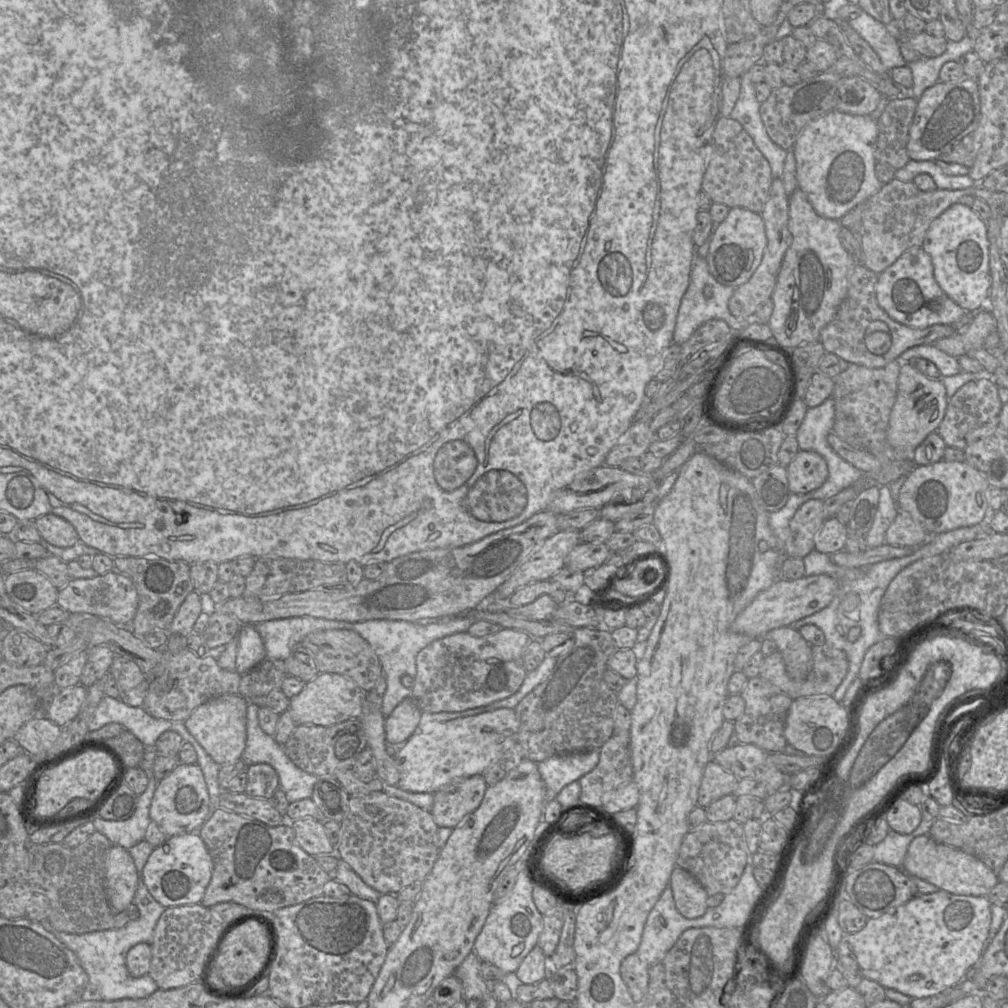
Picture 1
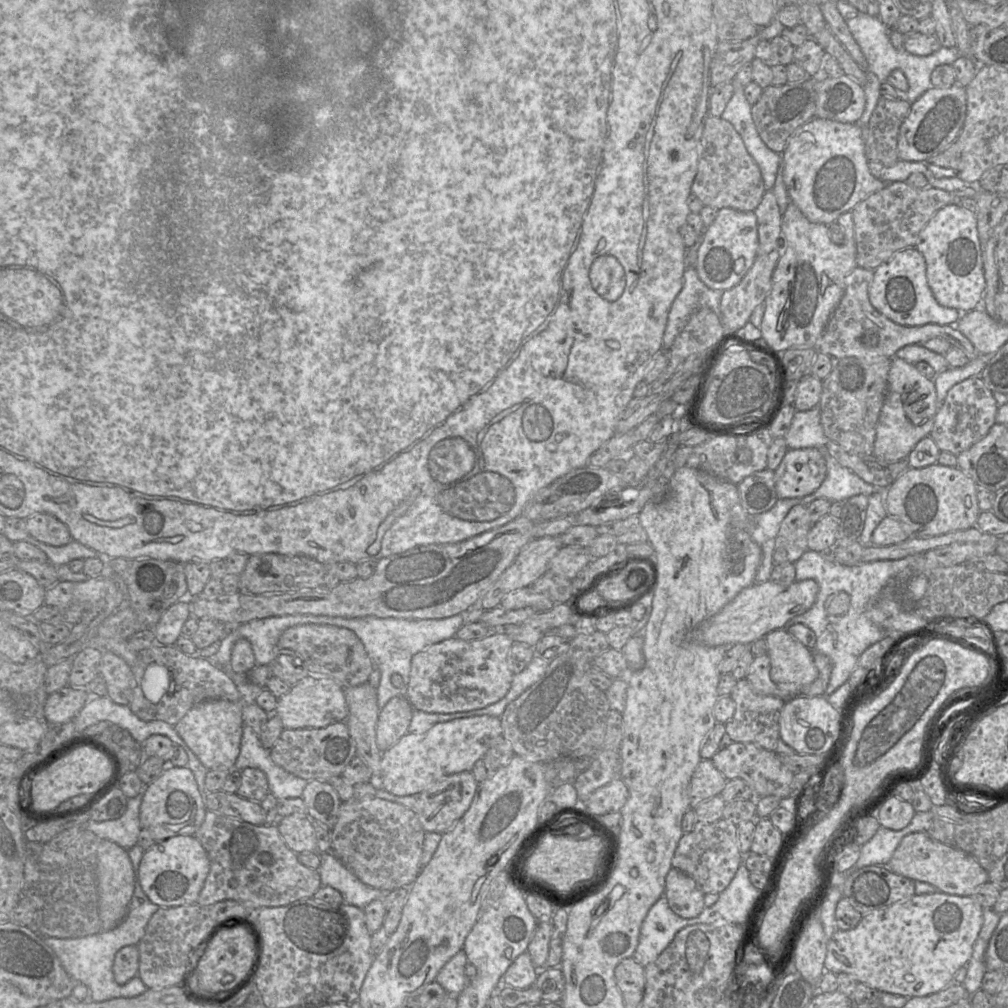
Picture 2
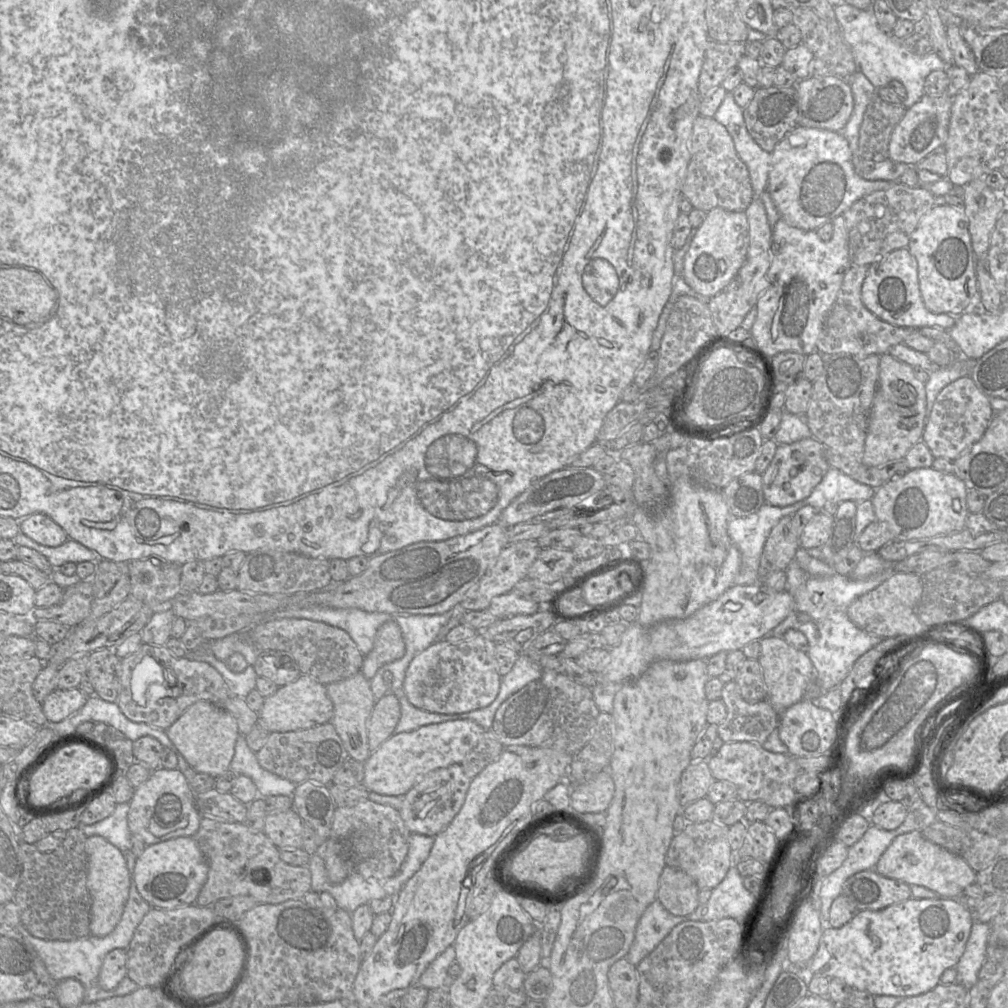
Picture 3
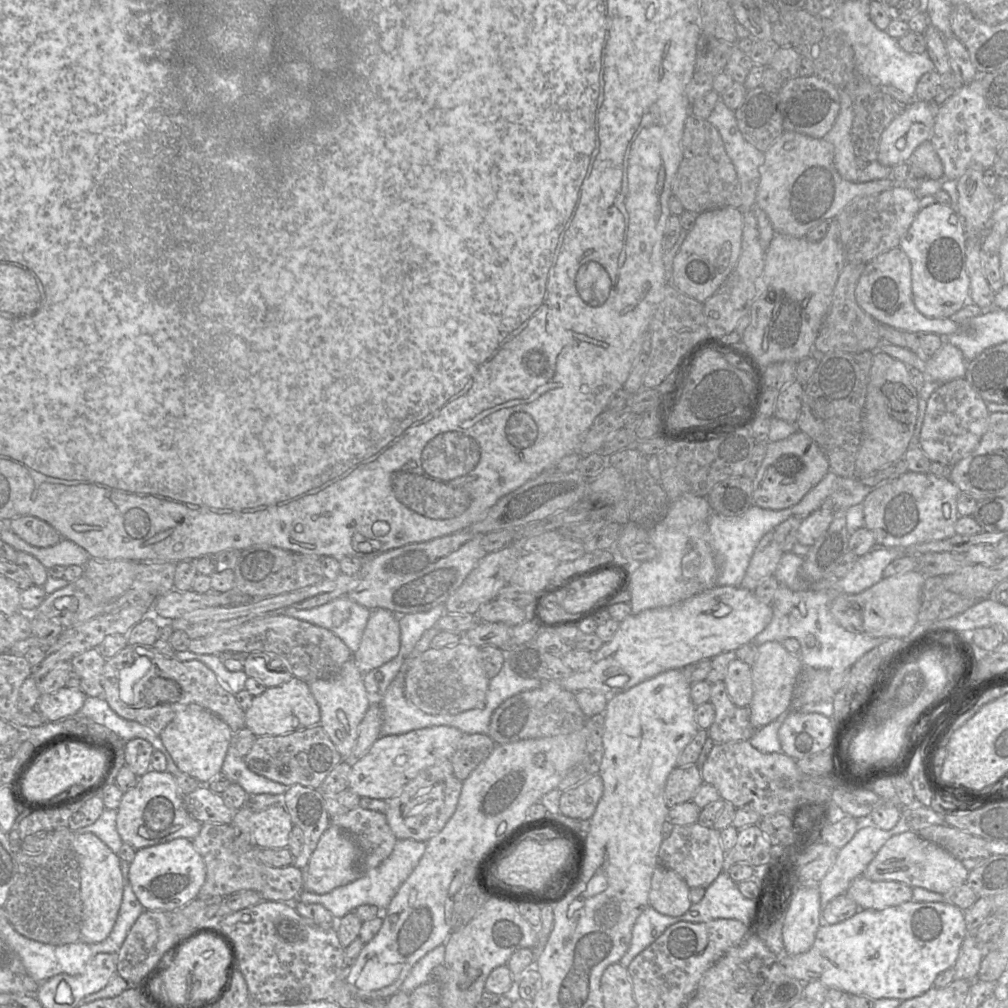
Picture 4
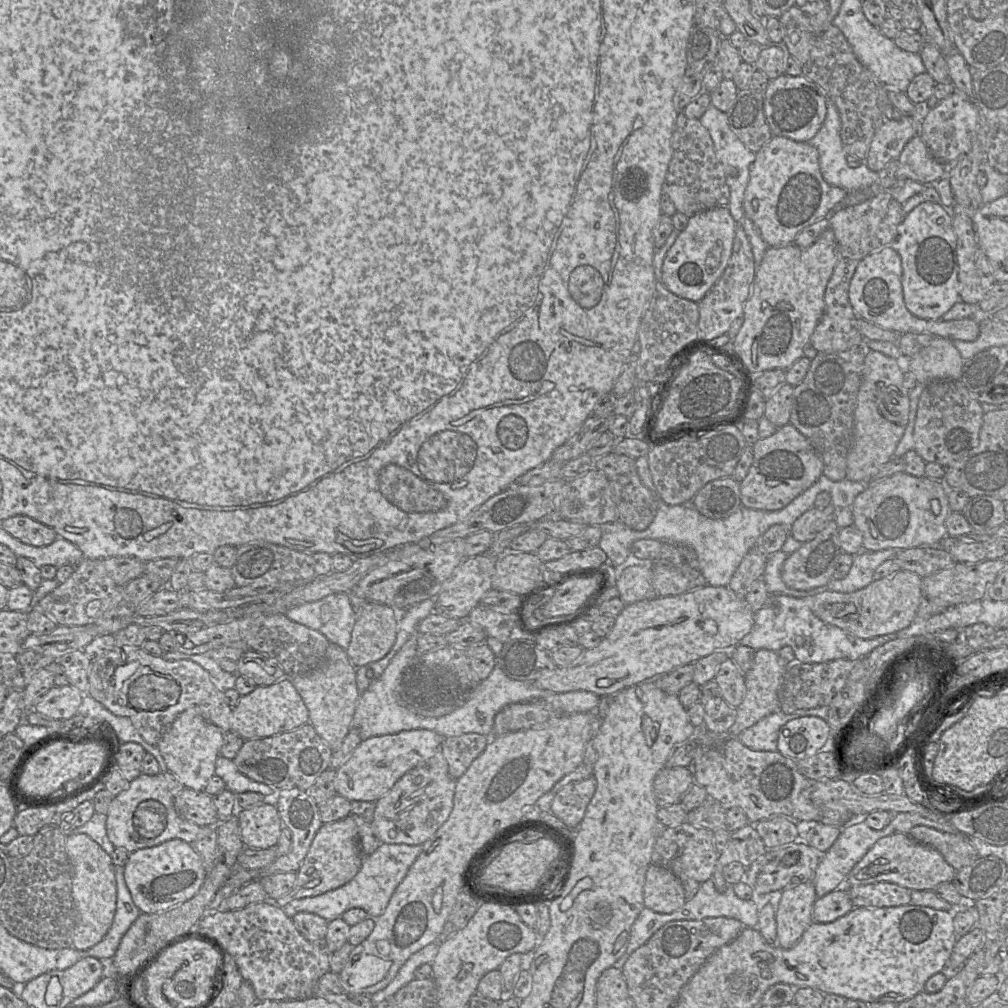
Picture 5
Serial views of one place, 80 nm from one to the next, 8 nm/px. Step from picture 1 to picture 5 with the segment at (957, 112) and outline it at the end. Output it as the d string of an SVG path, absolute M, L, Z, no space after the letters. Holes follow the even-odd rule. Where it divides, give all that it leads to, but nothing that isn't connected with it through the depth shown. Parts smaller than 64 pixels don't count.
M925 102L916 105L916 114L911 116L902 116L898 121L885 121L884 124L876 131L870 144L869 153L865 159L865 163L870 170L880 172L889 162L892 160L898 160L904 146L913 137L919 135L922 120L931 109L927 108Z

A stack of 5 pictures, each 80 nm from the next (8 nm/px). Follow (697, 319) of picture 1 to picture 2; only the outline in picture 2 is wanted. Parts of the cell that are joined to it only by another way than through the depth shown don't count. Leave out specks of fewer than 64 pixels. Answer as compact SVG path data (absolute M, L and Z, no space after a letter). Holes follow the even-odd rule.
M687 266L683 287L674 299L662 338L662 348L670 348L686 325L691 314L698 309L712 310L720 320L720 300L723 291L708 288L698 277L695 266Z

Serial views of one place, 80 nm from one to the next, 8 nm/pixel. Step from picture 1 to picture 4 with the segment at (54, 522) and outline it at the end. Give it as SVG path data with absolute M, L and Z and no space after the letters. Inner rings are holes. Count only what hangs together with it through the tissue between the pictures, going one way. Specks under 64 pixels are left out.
M20 516L7 522L7 528L28 544L46 548L57 544L62 536L49 523L34 517Z

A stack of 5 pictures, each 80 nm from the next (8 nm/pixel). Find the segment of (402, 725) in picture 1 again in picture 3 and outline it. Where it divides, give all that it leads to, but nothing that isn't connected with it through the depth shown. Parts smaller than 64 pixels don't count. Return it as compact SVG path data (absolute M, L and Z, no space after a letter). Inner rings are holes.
M386 694L375 702L366 722L371 753L394 734L400 715L400 703L395 694Z

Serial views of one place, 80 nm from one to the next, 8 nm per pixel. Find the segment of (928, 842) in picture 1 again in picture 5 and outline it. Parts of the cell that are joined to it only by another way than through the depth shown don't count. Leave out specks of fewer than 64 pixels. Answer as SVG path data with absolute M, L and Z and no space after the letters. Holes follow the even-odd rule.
M894 833L879 839L849 873L848 887L878 882L894 883L909 890L933 890L944 882L952 882L956 870L934 848L924 845L908 834Z

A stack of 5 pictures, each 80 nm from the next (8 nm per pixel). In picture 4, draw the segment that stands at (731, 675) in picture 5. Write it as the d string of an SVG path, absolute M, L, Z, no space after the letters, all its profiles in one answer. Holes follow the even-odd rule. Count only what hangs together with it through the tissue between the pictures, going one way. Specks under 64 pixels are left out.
M734 659L727 668L723 680L730 699L740 707L750 705L753 697L753 680L751 666L745 662Z

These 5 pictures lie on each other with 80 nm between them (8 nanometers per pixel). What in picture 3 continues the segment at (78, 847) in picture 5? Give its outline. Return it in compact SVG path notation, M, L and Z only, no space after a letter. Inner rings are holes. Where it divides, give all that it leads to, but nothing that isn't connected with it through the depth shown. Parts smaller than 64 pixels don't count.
M101 836L87 837L87 887L91 896L90 935L102 937L118 924L129 895L130 879L124 853Z

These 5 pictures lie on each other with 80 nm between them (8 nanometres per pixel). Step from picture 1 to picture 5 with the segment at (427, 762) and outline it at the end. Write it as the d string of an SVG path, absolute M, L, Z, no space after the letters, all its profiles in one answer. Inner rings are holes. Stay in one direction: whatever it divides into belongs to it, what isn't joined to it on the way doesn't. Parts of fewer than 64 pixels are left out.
M427 729L404 730L395 734L369 737L357 746L351 757L336 770L335 789L338 795L350 801L376 802L384 796L393 785L408 771L429 760L437 751L444 737Z

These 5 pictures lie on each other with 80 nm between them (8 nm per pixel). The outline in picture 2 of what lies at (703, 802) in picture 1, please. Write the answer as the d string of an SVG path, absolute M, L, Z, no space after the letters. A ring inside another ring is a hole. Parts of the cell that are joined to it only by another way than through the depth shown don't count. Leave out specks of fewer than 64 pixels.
M702 759L694 770L689 785L690 808L702 801L719 795L727 779L717 770L710 759Z

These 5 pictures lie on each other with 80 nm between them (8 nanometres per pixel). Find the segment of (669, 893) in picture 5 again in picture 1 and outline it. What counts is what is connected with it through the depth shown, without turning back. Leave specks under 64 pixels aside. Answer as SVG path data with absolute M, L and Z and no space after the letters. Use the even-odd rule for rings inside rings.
M676 866L670 877L670 886L675 906L682 916L695 919L705 914L709 895L688 871Z

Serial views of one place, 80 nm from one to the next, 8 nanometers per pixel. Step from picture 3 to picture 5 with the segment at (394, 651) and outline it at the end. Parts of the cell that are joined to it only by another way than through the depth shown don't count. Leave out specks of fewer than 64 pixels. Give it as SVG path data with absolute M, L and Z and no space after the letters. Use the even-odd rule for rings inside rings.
M366 603L357 611L346 653L356 668L378 661L390 651L396 635L397 623L393 608L384 604Z

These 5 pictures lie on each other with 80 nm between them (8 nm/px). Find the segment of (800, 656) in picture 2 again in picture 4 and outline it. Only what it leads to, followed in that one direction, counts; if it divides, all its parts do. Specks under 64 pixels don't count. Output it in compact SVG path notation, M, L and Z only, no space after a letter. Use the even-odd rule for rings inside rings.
M765 642L758 647L758 653L751 666L753 697L750 705L750 722L756 728L767 725L784 712L790 710L792 692L804 665L800 658L788 652L782 643Z

